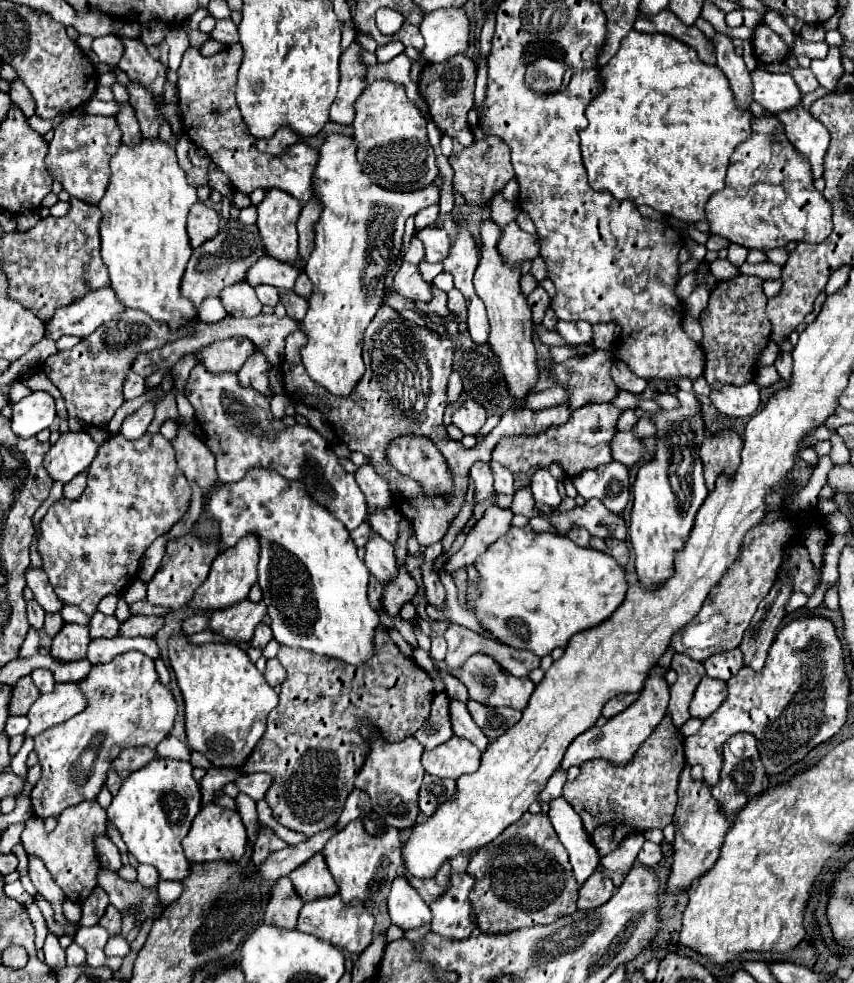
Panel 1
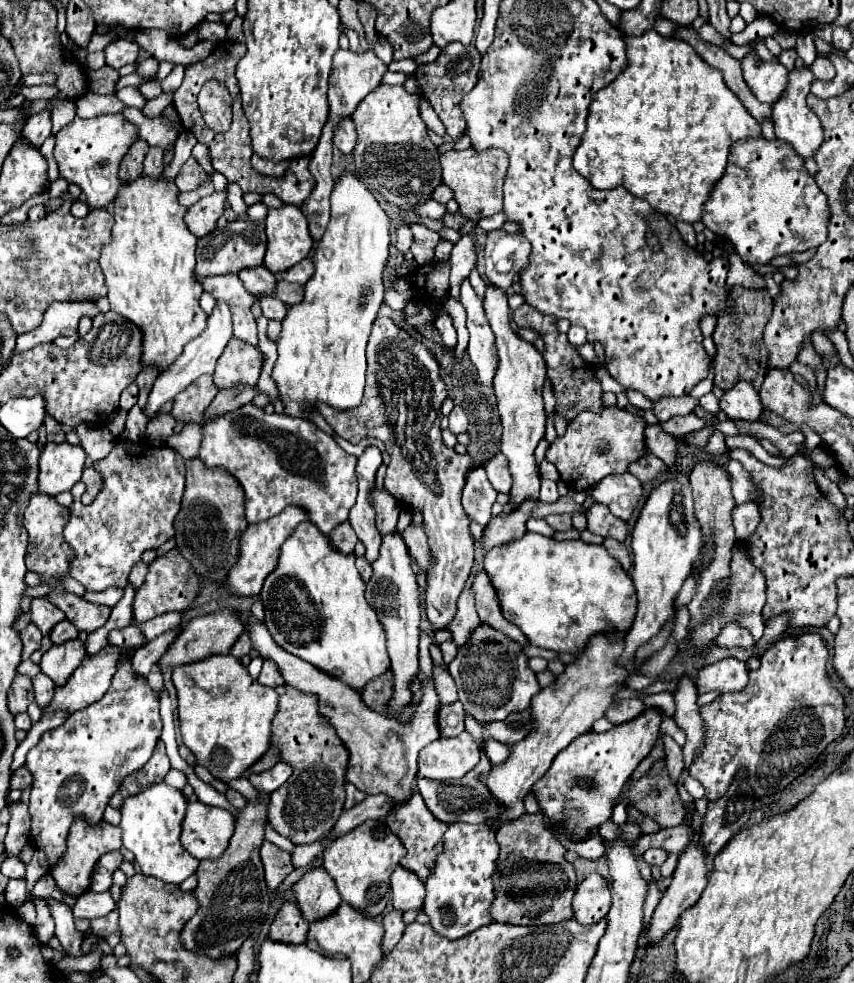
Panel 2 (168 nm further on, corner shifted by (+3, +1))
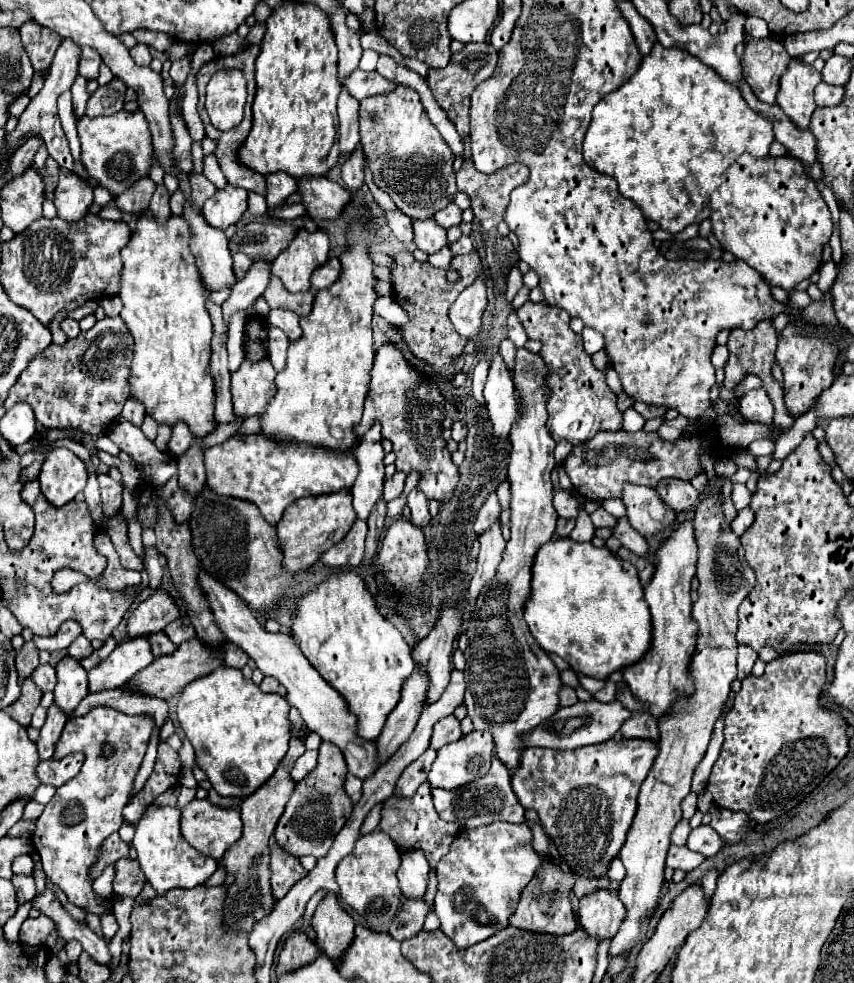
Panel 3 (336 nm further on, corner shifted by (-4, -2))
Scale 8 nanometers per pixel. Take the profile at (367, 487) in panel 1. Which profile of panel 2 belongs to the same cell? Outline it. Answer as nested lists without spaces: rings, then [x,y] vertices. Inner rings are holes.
[[[380,487],[370,489],[370,499],[372,499],[374,511],[376,511],[376,527],[378,527],[378,531],[382,535],[396,531],[398,513],[402,511],[398,501],[390,493],[386,493],[386,489],[380,489]]]

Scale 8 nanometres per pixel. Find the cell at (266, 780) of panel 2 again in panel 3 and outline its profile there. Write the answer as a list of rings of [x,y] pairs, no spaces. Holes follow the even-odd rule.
[[[307,750],[303,756],[297,758],[297,762],[291,770],[291,776],[295,782],[305,778],[305,774],[309,774],[317,766],[317,756],[319,756],[319,750]]]

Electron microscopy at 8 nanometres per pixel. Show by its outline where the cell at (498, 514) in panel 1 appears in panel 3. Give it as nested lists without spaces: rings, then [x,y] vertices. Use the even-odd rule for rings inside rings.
[[[603,508],[595,510],[595,512],[591,514],[591,520],[593,520],[595,528],[601,528],[601,526],[605,526],[605,528],[611,528],[613,524],[617,524],[617,518],[615,518],[615,516],[611,516],[609,512],[605,512]]]

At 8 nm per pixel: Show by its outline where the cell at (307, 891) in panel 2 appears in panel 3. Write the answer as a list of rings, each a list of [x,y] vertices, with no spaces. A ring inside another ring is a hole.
[[[329,892],[327,898],[323,898],[313,914],[311,924],[317,932],[315,944],[319,946],[321,954],[325,954],[329,960],[333,958],[333,964],[339,966],[337,960],[341,960],[341,952],[345,952],[345,948],[349,948],[349,944],[353,942],[355,922],[339,906],[335,894]]]

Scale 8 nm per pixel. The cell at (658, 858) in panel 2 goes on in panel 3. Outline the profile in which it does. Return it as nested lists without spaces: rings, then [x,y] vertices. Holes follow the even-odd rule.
[[[671,846],[669,854],[667,854],[667,866],[675,868],[675,870],[683,870],[683,872],[695,870],[703,860],[705,860],[705,856],[691,852],[687,846]]]

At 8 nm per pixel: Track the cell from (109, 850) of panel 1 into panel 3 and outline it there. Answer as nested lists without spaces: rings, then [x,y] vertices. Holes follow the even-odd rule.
[[[123,858],[115,862],[115,882],[113,882],[113,890],[117,892],[117,896],[129,896],[129,898],[137,898],[145,886],[145,874],[139,868],[137,860],[131,858]]]

